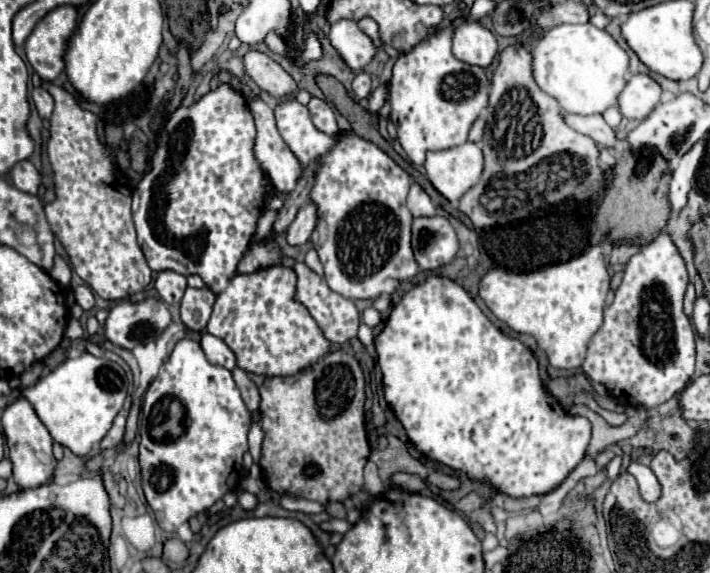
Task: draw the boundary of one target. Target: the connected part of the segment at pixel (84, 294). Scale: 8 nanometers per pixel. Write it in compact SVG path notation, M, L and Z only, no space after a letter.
M81 284L81 286L73 288L73 294L75 294L75 302L77 302L83 310L91 310L91 308L95 306L95 296L93 296L93 292L91 292L89 286Z

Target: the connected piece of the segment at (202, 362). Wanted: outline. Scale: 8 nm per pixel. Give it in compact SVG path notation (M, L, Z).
M189 338L179 340L167 362L161 366L157 378L151 382L139 416L139 464L143 476L143 492L155 512L157 524L163 530L175 534L177 528L189 522L191 516L205 512L227 492L239 486L249 428L251 414L241 400L233 374L223 366L211 364L205 358L199 342Z

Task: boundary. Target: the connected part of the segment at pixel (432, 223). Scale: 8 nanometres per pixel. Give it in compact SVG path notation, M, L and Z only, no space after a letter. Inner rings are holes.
M415 218L411 230L411 248L421 270L437 270L455 258L459 242L447 218Z

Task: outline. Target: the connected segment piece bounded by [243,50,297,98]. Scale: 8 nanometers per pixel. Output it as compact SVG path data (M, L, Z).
M251 50L243 56L243 66L245 74L251 76L261 90L269 92L275 98L285 98L297 90L295 80L267 54Z

